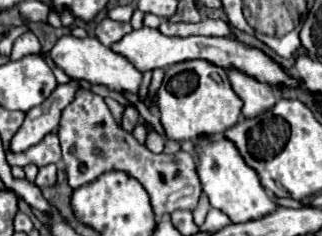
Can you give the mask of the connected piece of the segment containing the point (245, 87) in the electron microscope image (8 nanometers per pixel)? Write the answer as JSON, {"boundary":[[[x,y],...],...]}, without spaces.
{"boundary":[[[227,69],[227,75],[235,93],[243,101],[245,117],[257,117],[259,113],[275,105],[275,95],[271,85],[263,81],[255,81],[255,77],[247,77],[247,73],[239,73],[239,69]]]}

